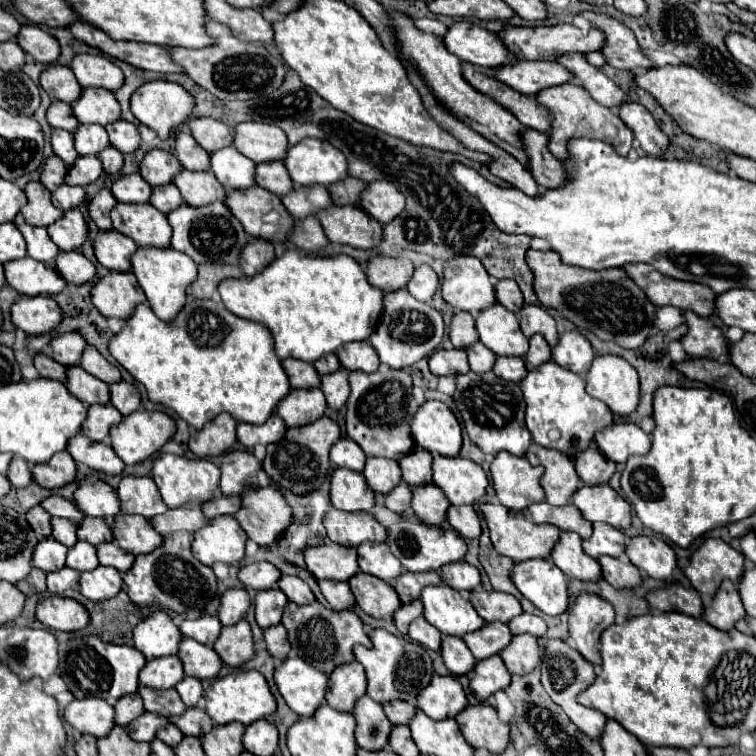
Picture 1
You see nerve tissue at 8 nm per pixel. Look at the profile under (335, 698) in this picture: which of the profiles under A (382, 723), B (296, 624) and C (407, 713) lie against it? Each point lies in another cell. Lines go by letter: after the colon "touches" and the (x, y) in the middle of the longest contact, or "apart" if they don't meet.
A: touches (356, 702)
B: touches (341, 666)
C: apart

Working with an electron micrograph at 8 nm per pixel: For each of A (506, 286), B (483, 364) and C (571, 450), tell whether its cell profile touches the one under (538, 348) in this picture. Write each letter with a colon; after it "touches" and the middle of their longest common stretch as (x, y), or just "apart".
A: apart
B: apart
C: touches (539, 365)

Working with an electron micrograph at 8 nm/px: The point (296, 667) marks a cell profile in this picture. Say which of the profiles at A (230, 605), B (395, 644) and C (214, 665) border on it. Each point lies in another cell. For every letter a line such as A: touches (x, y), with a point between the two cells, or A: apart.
A: apart
B: apart
C: apart

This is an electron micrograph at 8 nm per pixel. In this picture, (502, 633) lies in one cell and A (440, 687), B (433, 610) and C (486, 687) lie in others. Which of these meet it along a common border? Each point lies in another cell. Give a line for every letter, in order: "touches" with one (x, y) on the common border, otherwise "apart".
A: apart
B: touches (473, 631)
C: touches (488, 658)

